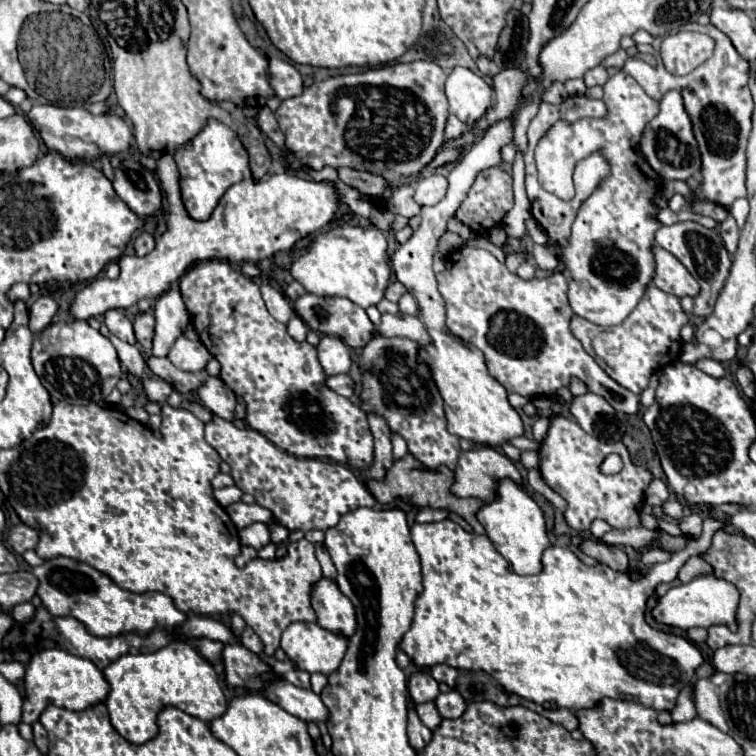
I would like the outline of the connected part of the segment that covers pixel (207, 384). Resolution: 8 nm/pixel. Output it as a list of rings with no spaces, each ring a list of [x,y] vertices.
[[[206,375],[206,379],[200,383],[196,393],[198,393],[198,399],[202,401],[202,405],[206,409],[210,409],[214,415],[234,421],[236,427],[246,427],[244,421],[234,417],[236,395],[232,393],[232,389],[228,389],[228,385],[224,385],[224,381],[220,377]]]

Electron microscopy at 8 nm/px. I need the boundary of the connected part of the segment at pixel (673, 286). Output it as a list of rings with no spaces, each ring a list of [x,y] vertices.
[[[652,245],[650,251],[652,251],[654,263],[656,263],[652,283],[658,289],[672,293],[676,297],[684,297],[684,295],[696,297],[698,295],[700,287],[698,287],[696,279],[686,271],[686,267],[670,251],[666,251],[658,245]]]

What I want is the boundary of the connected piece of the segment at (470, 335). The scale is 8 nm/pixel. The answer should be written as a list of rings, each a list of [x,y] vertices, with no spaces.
[[[462,245],[458,251],[446,257],[446,269],[436,275],[438,289],[446,301],[446,325],[458,335],[462,341],[476,345],[486,355],[486,365],[490,375],[508,391],[518,393],[526,399],[536,399],[540,395],[554,397],[558,389],[568,387],[572,377],[586,383],[588,391],[604,397],[614,409],[634,415],[638,411],[640,399],[628,389],[620,387],[612,377],[604,373],[604,369],[590,357],[582,343],[570,331],[572,307],[568,303],[568,281],[564,273],[554,273],[546,277],[534,277],[532,281],[524,281],[512,275],[504,263],[500,263],[492,253],[476,247]]]

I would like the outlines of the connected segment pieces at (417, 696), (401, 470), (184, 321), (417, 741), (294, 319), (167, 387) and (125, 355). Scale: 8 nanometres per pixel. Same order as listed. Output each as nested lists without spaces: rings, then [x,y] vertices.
[[[420,671],[420,673],[414,673],[408,681],[408,691],[410,691],[410,697],[416,705],[420,703],[428,703],[428,701],[434,701],[436,695],[440,693],[438,691],[438,683],[432,679],[430,673],[426,671]]]
[[[406,453],[402,459],[396,459],[394,465],[386,471],[386,477],[382,481],[378,479],[368,479],[368,489],[370,493],[376,497],[376,501],[380,503],[392,503],[396,497],[404,499],[404,501],[410,501],[418,507],[432,507],[432,509],[446,509],[446,511],[452,511],[456,515],[460,515],[462,519],[466,519],[472,529],[482,535],[484,533],[484,527],[478,523],[476,519],[476,511],[482,507],[482,501],[480,499],[460,499],[460,497],[454,497],[450,493],[450,485],[454,481],[454,473],[448,469],[448,467],[440,467],[440,469],[428,469],[424,467],[412,453]]]
[[[176,287],[168,289],[158,297],[154,317],[156,317],[156,335],[152,353],[156,357],[164,357],[172,347],[172,341],[176,341],[176,337],[180,337],[190,323],[190,315],[182,301],[182,293]]]
[[[408,703],[408,709],[410,709],[410,713],[408,713],[408,739],[416,751],[422,751],[430,743],[432,731],[426,725],[422,725],[422,721],[418,719],[418,715],[414,711],[414,703]]]
[[[292,315],[288,321],[288,333],[296,339],[296,341],[304,341],[306,339],[306,325],[298,315]]]
[[[146,379],[142,383],[142,389],[144,389],[144,393],[146,393],[146,397],[150,401],[156,401],[160,405],[166,403],[166,399],[170,397],[170,393],[174,391],[174,387],[170,383],[162,381],[162,379]]]
[[[110,335],[110,341],[112,341],[112,345],[116,347],[118,357],[120,357],[122,365],[128,369],[128,373],[130,373],[132,377],[136,377],[136,379],[142,379],[146,363],[144,363],[144,357],[140,355],[138,347],[134,347],[134,345],[126,343],[126,341],[120,341],[120,339],[114,337],[114,335]]]

